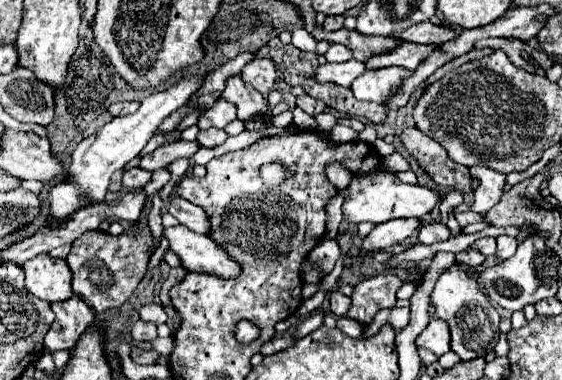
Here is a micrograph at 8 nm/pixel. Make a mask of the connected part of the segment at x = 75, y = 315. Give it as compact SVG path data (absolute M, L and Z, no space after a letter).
M73 296L71 300L65 300L65 302L57 302L51 308L55 312L55 320L49 332L45 334L45 348L49 352L73 350L81 334L95 320L93 312L79 296Z

